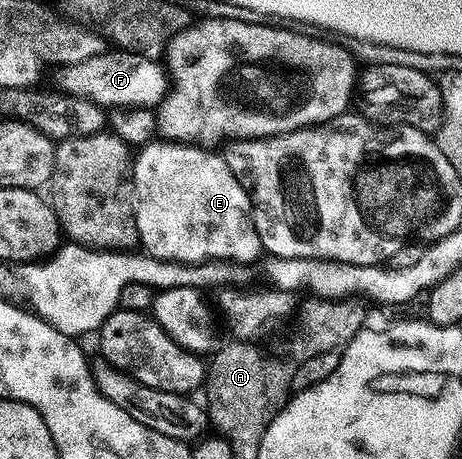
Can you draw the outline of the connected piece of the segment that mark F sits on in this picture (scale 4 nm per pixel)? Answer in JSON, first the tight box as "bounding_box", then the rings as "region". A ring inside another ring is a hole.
{"bounding_box":[60,48,167,108],"region":[[[109,48],[75,66],[60,71],[60,89],[70,94],[79,94],[100,103],[106,108],[122,106],[156,107],[167,93],[167,74],[160,61],[136,54],[134,50]],[[166,78],[166,82],[165,82]]]}

